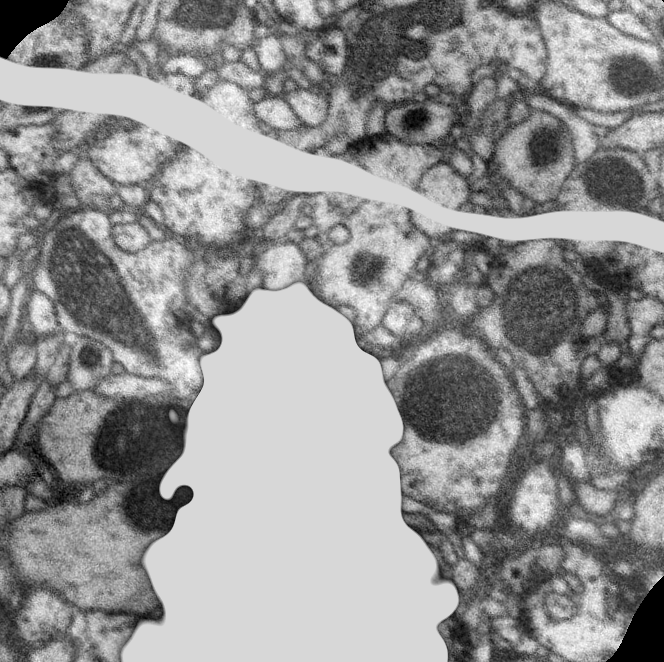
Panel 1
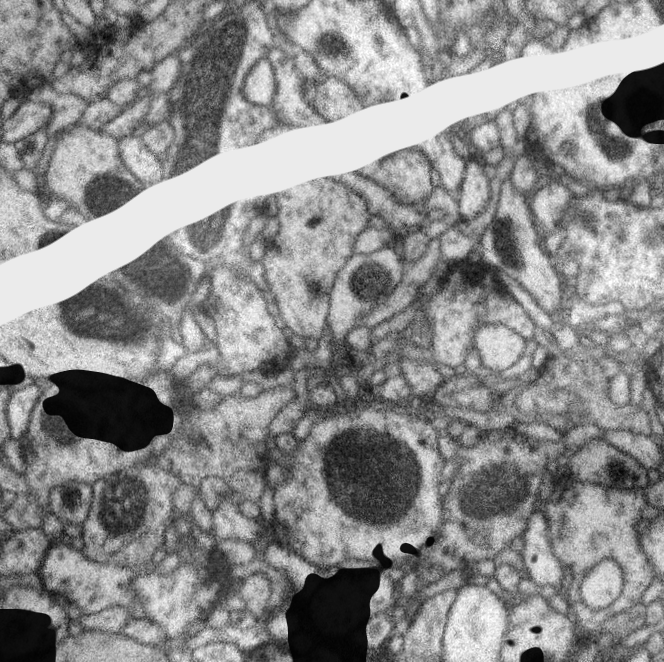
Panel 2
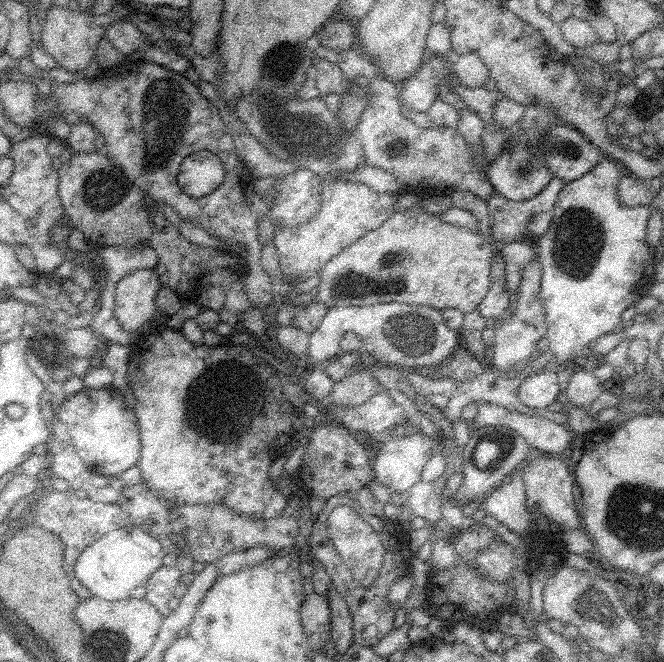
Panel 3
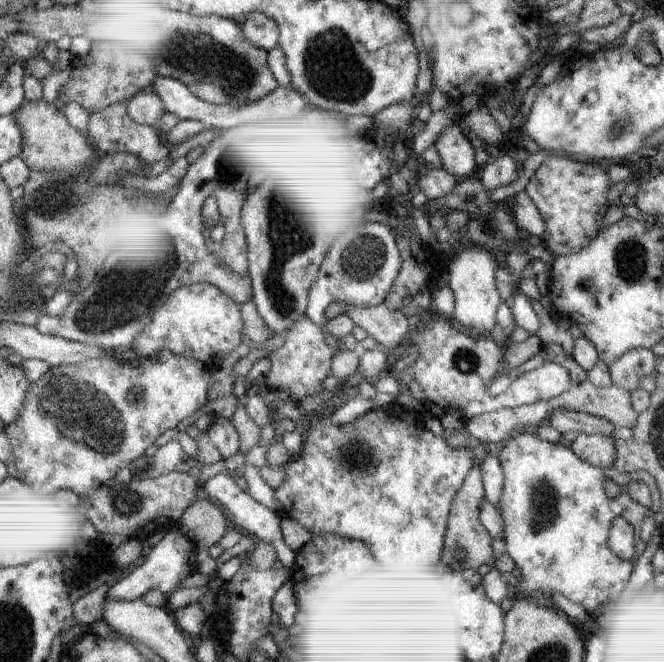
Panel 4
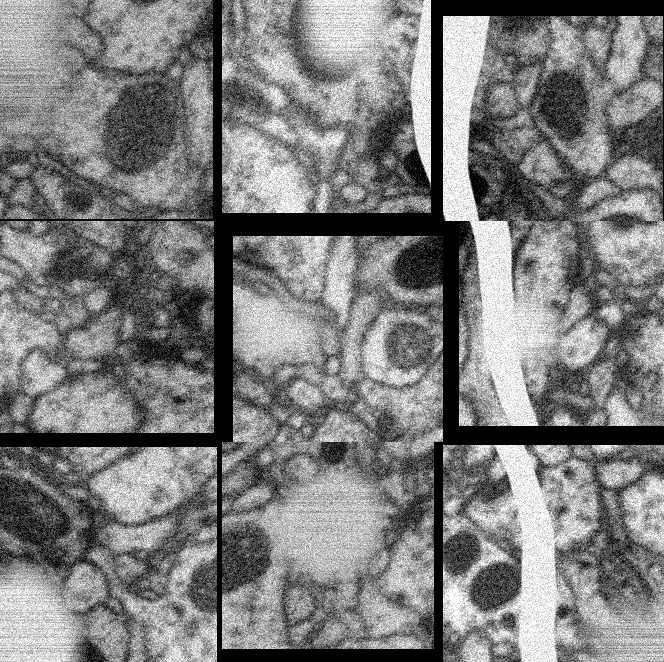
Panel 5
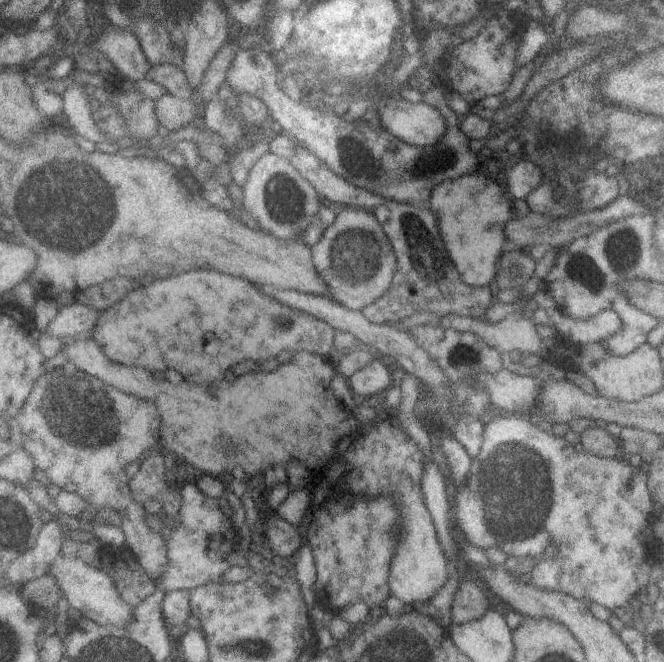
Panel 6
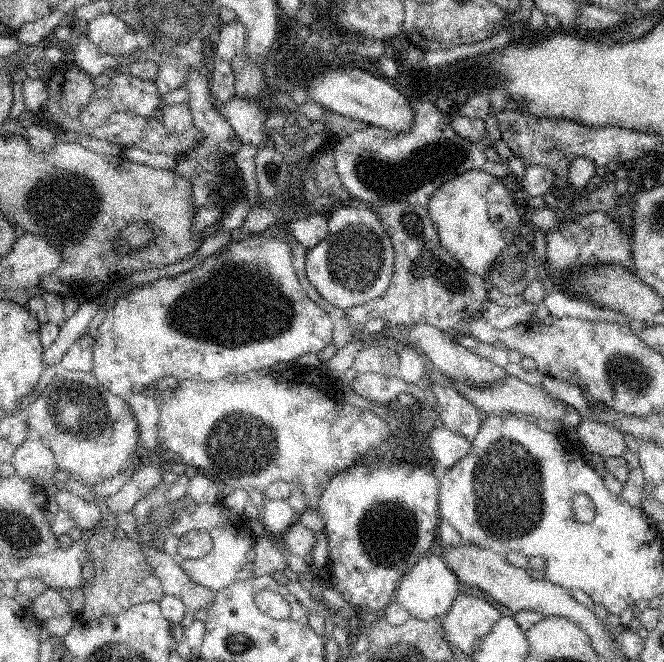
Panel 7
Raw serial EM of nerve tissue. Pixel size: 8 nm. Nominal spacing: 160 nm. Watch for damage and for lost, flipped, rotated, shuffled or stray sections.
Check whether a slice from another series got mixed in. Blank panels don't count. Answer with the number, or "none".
none

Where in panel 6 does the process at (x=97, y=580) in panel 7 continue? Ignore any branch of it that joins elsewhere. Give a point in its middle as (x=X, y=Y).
(x=135, y=585)

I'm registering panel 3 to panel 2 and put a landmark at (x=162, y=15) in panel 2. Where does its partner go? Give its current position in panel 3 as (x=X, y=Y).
(x=550, y=72)

